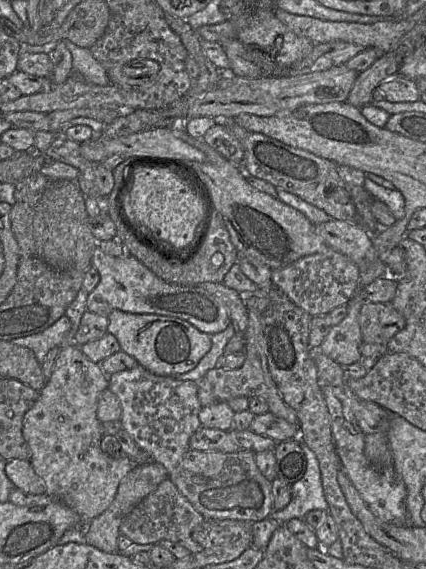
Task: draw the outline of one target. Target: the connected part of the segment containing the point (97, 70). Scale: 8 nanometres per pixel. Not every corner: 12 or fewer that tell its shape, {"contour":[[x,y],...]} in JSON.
{"contour":[[63,40],[73,57],[73,72],[95,85],[109,85],[105,68],[92,55]]}

